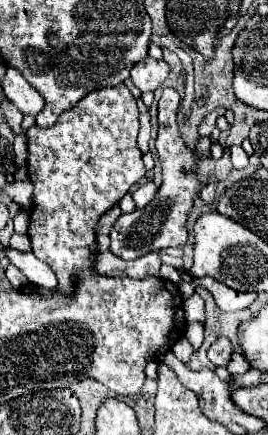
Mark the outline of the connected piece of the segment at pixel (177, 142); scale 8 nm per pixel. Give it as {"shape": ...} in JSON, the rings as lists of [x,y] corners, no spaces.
{"shape":[[[163,88],[157,102],[159,110],[159,132],[157,132],[157,154],[161,162],[161,186],[149,206],[137,208],[129,214],[121,214],[111,228],[111,252],[123,260],[139,258],[147,252],[165,250],[169,246],[183,246],[187,242],[187,220],[193,208],[195,196],[201,192],[203,184],[195,172],[197,156],[187,148],[183,134],[177,124],[177,110],[181,106],[181,96],[173,88]]]}

